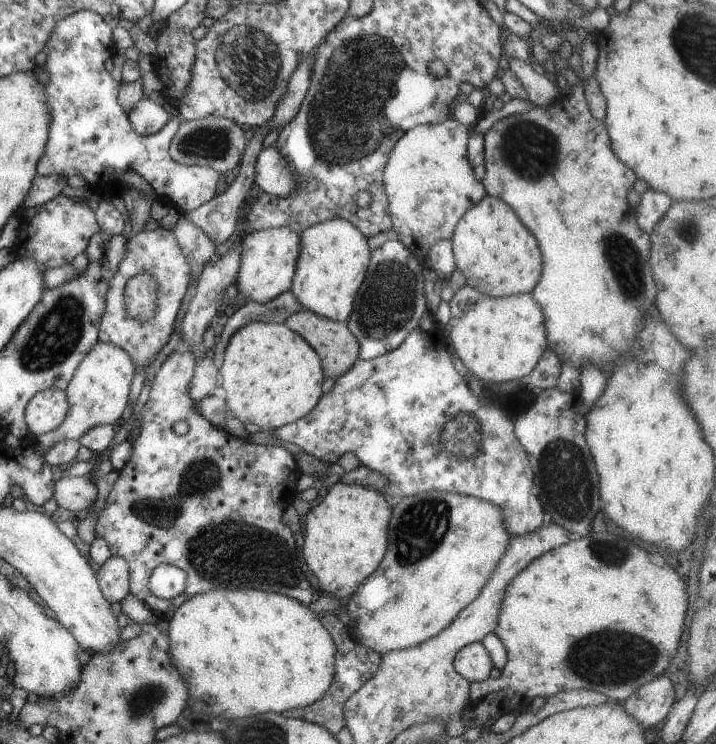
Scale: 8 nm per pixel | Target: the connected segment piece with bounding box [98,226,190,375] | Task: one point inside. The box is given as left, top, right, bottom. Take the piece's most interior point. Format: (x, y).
(157, 252)

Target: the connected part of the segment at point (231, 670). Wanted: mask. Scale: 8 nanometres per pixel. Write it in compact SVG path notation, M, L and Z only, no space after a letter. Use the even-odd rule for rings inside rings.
M213 589L204 593L190 596L184 600L173 612L171 618L168 618L168 639L169 654L171 662L178 670L183 682L187 684L189 699L188 708L193 712L201 714L213 714L219 718L241 718L241 716L255 716L255 714L275 713L281 714L284 710L303 708L312 702L319 700L319 697L327 692L331 686L334 677L334 654L335 643L332 636L323 628L320 621L320 615L309 610L307 605L301 604L294 598L283 596L257 589Z

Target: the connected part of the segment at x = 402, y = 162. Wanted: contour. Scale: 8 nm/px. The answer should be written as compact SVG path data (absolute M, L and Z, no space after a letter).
M451 116L437 124L418 124L394 144L382 172L388 200L388 216L395 238L425 265L428 248L441 239L450 239L457 221L485 191L473 174L466 157L471 128Z

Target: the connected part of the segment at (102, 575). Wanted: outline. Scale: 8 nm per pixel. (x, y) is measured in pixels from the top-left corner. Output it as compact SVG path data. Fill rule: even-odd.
M109 555L99 565L96 579L103 598L109 603L119 602L128 593L128 564L122 556Z

